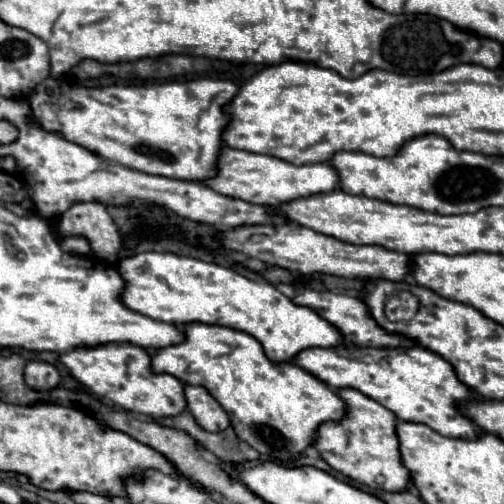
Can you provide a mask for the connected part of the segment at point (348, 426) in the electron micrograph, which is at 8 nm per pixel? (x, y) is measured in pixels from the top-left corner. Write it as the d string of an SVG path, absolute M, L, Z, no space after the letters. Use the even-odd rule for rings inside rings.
M342 388L338 396L346 402L348 414L340 422L326 422L318 428L318 438L314 442L316 450L334 470L358 484L386 492L404 492L412 480L410 470L402 464L402 454L398 452L398 416L354 388Z

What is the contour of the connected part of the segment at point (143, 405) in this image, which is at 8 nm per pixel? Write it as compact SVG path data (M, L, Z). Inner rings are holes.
M108 344L102 348L94 348L94 350L76 348L72 352L62 354L60 360L62 364L70 368L72 376L80 384L84 384L92 394L112 400L112 404L124 410L138 412L138 414L152 416L152 418L178 416L186 410L182 382L166 372L154 374L150 354L144 348L138 348L132 344Z

